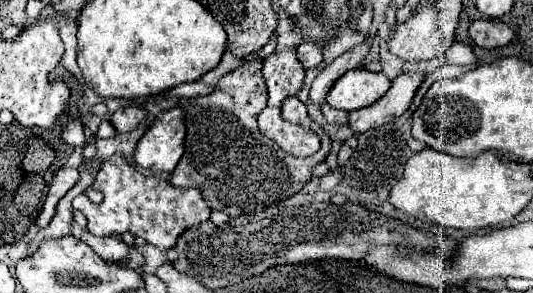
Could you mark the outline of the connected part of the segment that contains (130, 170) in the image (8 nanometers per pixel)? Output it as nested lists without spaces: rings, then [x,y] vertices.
[[[113,154],[101,166],[101,174],[95,178],[93,188],[103,194],[101,204],[93,204],[87,196],[77,196],[73,208],[83,212],[87,218],[87,230],[93,236],[111,236],[131,232],[157,246],[159,250],[169,250],[177,244],[177,238],[189,230],[197,228],[201,222],[209,220],[209,206],[197,188],[175,188],[167,178],[143,176],[123,158],[123,154]]]

